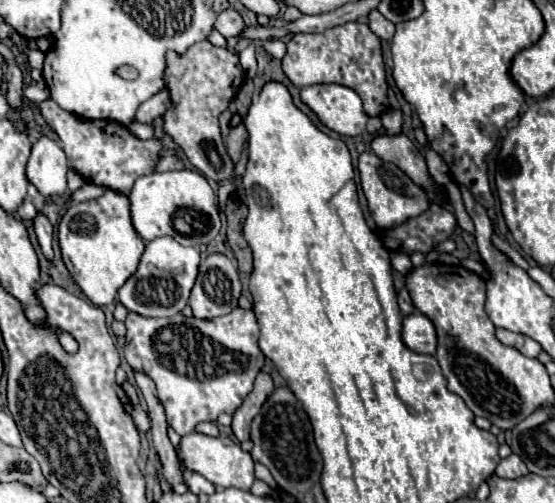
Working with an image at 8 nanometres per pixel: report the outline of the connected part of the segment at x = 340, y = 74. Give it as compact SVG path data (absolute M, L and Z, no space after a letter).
M351 21L323 33L295 33L287 43L287 53L281 65L295 87L307 87L315 83L345 85L359 93L369 117L379 117L383 111L387 111L389 99L381 39L367 25Z

